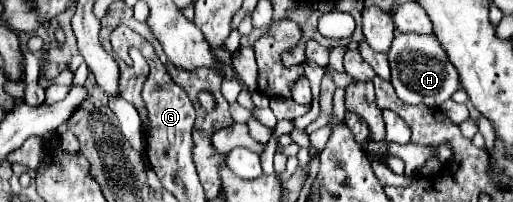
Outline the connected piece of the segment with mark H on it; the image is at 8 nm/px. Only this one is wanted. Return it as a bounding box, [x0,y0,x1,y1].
[388,32,460,108]

